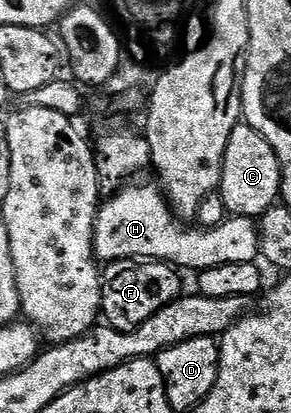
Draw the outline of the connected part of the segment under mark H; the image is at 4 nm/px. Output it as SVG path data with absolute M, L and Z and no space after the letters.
M130 183L124 189L116 190L110 196L113 198L109 202L106 200L97 210L97 219L93 223L93 251L98 262L148 259L164 261L181 271L186 271L185 269L200 271L211 267L223 267L227 263L254 263L262 256L260 231L254 218L233 215L223 224L210 229L204 227L181 229L182 222L173 212L164 192L156 184L153 184L154 186L137 184Z

